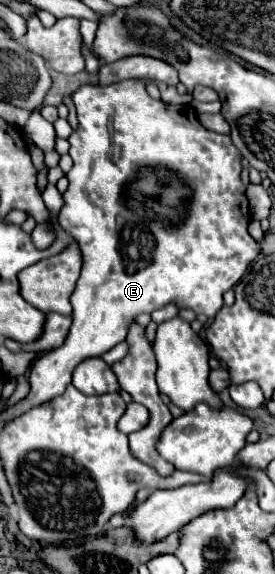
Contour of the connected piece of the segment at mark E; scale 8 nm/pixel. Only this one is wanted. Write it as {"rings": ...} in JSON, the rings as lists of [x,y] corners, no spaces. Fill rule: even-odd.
{"rings":[[[122,80],[122,82],[110,84],[110,86],[92,86],[92,84],[86,84],[86,86],[78,88],[78,90],[72,94],[72,100],[74,100],[76,112],[78,112],[78,128],[76,128],[76,132],[68,138],[68,142],[70,142],[70,156],[72,156],[72,160],[74,160],[74,166],[72,166],[72,170],[66,174],[68,180],[70,180],[70,184],[68,184],[68,190],[62,194],[64,206],[62,206],[62,210],[60,210],[60,214],[58,214],[58,222],[60,222],[60,226],[78,242],[78,246],[80,246],[80,250],[82,250],[82,256],[84,256],[84,264],[82,264],[82,274],[80,274],[78,286],[76,286],[76,290],[74,290],[74,294],[72,294],[72,298],[70,298],[70,302],[72,302],[72,306],[74,306],[74,312],[72,312],[72,320],[74,320],[74,322],[72,322],[70,334],[68,334],[66,342],[64,342],[60,348],[50,350],[50,352],[46,352],[46,354],[38,356],[38,358],[32,362],[30,374],[28,374],[30,384],[32,384],[32,390],[30,390],[30,394],[20,402],[20,410],[28,410],[28,408],[32,408],[32,406],[38,406],[38,404],[42,404],[42,402],[52,400],[54,396],[60,396],[60,394],[66,390],[66,386],[72,382],[72,372],[74,372],[74,368],[76,368],[80,362],[88,360],[88,358],[98,358],[98,356],[102,356],[104,352],[108,352],[110,348],[114,348],[118,342],[124,342],[126,332],[128,332],[128,324],[130,324],[138,314],[142,314],[142,312],[148,312],[148,314],[150,314],[152,310],[158,310],[158,308],[162,308],[162,306],[168,304],[168,302],[176,302],[180,308],[192,308],[196,314],[206,314],[208,318],[215,318],[216,312],[222,308],[222,294],[224,294],[226,290],[230,290],[230,288],[244,276],[248,264],[258,256],[258,242],[256,242],[256,240],[248,234],[248,230],[246,230],[248,224],[250,224],[250,206],[248,206],[248,198],[246,198],[246,188],[244,188],[242,182],[240,182],[240,172],[242,172],[240,152],[238,152],[236,146],[232,144],[230,136],[224,136],[224,134],[216,134],[216,132],[212,132],[212,130],[206,130],[206,128],[198,122],[198,116],[196,116],[196,112],[194,112],[190,106],[174,106],[174,104],[166,104],[166,102],[162,102],[162,100],[152,100],[152,98],[148,96],[148,92],[146,92],[142,80]],[[140,164],[168,164],[170,168],[176,168],[176,172],[170,170],[168,166],[142,166],[142,168],[140,168]],[[120,192],[122,192],[122,196],[124,196],[124,200],[126,200],[126,204],[128,204],[128,208],[134,210],[134,212],[128,212],[128,208],[124,208],[124,204],[120,204]],[[190,196],[192,196],[192,212],[188,212],[188,220],[184,220],[184,224],[180,224],[180,228],[164,228],[164,224],[160,224],[160,220],[140,220],[140,216],[136,216],[136,212],[138,212],[138,214],[146,214],[146,216],[150,216],[150,218],[162,218],[164,222],[168,222],[168,220],[178,222],[178,220],[184,218],[184,214],[186,214],[186,210],[188,210],[188,200],[190,200]],[[174,200],[180,200],[180,214],[172,214],[172,210],[174,210],[174,204],[172,204],[172,202],[174,202]]]}

